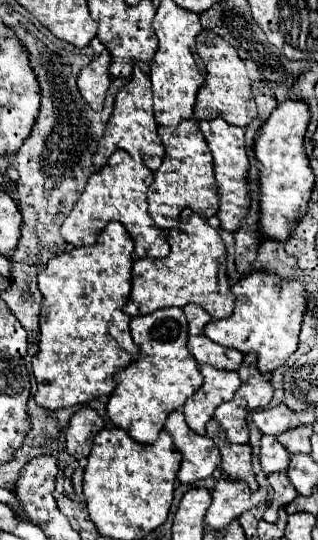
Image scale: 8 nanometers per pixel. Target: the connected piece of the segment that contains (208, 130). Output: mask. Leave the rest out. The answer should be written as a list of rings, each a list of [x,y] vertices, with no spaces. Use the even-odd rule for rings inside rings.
[[[211,119],[211,121],[201,121],[199,123],[207,145],[213,153],[213,163],[215,163],[215,179],[219,187],[219,197],[221,197],[221,209],[217,213],[221,227],[229,233],[235,233],[241,227],[241,221],[247,217],[249,211],[249,187],[247,187],[247,175],[249,175],[249,159],[245,153],[245,129],[229,125],[223,119]]]

